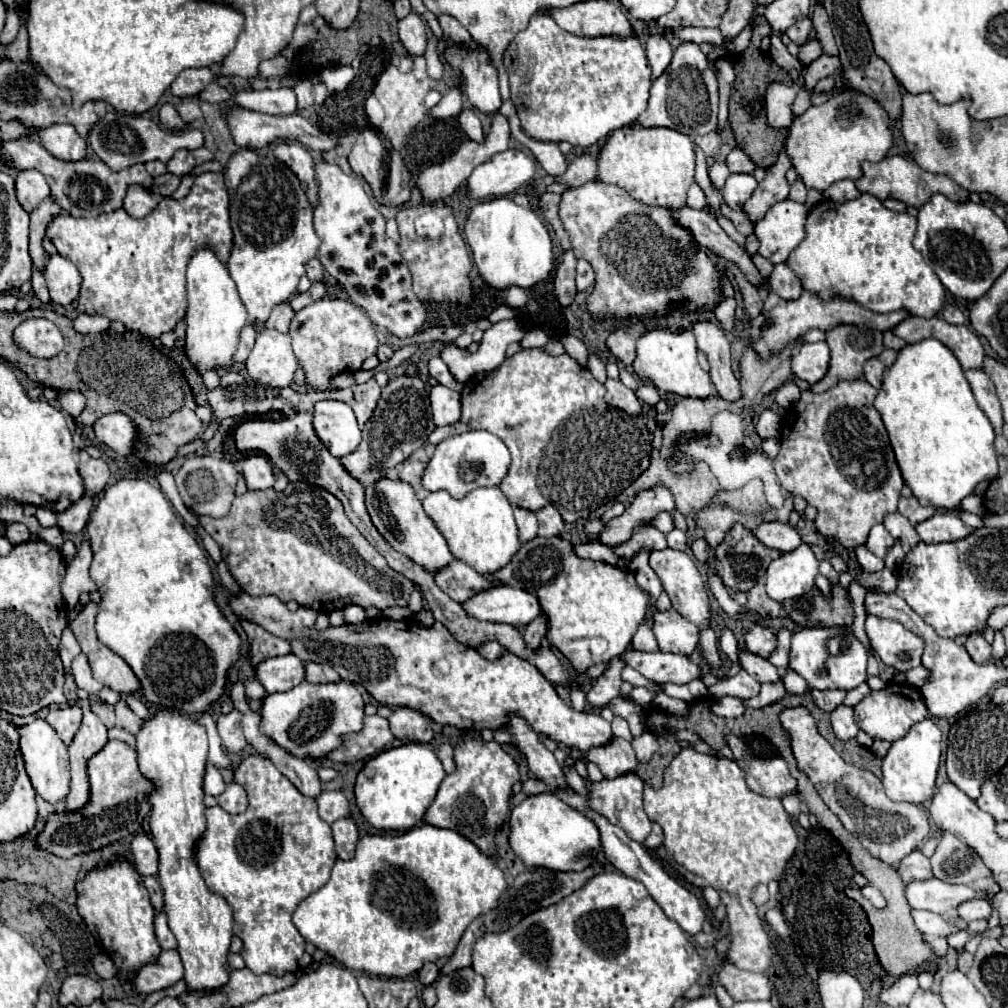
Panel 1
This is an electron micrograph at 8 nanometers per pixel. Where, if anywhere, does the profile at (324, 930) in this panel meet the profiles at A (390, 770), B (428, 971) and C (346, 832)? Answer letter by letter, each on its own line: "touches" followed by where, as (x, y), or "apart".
A: touches (401, 831)
B: touches (427, 963)
C: touches (354, 852)

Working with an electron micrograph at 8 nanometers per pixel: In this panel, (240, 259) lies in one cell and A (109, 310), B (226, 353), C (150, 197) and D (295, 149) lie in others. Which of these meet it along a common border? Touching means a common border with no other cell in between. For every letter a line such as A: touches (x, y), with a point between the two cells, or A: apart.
A: touches (229, 215)
B: touches (239, 296)
C: apart
D: touches (296, 177)

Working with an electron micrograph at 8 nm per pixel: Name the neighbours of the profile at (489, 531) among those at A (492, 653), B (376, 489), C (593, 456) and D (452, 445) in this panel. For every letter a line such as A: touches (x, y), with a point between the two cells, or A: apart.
A: apart
B: touches (438, 529)
C: touches (506, 496)
D: touches (466, 494)

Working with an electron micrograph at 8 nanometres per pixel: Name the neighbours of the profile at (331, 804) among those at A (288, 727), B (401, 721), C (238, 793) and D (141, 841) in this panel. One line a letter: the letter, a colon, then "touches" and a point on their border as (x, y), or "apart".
A: apart
B: apart
C: apart
D: apart

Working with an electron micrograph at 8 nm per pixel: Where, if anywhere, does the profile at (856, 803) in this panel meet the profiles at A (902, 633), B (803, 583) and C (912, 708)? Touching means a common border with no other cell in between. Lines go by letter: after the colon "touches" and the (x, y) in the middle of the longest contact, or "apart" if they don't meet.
A: apart
B: apart
C: apart

